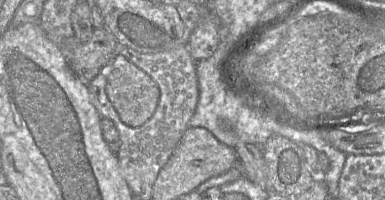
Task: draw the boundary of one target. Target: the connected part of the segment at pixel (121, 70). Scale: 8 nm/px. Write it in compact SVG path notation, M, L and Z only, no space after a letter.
M115 56L105 66L106 95L120 117L129 127L144 124L153 114L159 99L159 90L153 80L123 56Z

